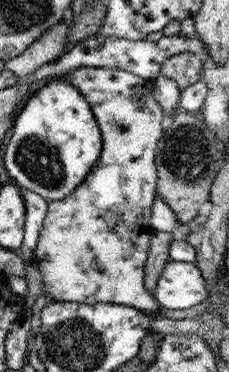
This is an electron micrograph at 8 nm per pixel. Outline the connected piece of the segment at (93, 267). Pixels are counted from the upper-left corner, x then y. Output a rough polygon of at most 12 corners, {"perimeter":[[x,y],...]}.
{"perimeter":[[81,67],[103,146],[49,201],[44,295],[156,312],[145,288],[165,111],[151,81]]}

